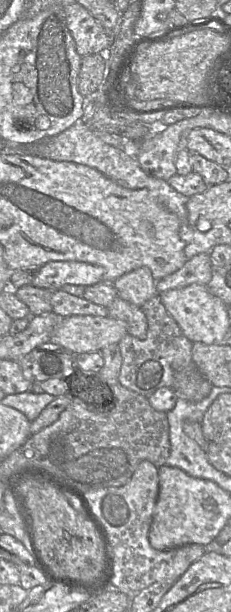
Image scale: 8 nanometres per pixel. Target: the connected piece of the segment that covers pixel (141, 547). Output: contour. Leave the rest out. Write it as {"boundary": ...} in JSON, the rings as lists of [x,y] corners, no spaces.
{"boundary":[[[150,461],[139,463],[130,481],[120,487],[108,487],[84,493],[93,514],[104,525],[113,555],[111,588],[133,596],[155,582],[173,581],[206,552],[203,545],[187,544],[159,551],[149,543],[149,530],[159,493],[158,467]]]}

